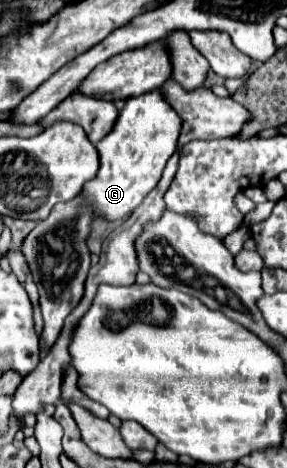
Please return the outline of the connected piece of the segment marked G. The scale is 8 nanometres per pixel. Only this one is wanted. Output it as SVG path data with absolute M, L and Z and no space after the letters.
M161 89L125 99L123 109L111 129L95 147L99 151L101 167L97 175L85 183L81 195L93 201L99 215L109 221L123 219L145 199L145 195L159 183L165 163L177 151L177 141L181 133L181 117L165 101Z

